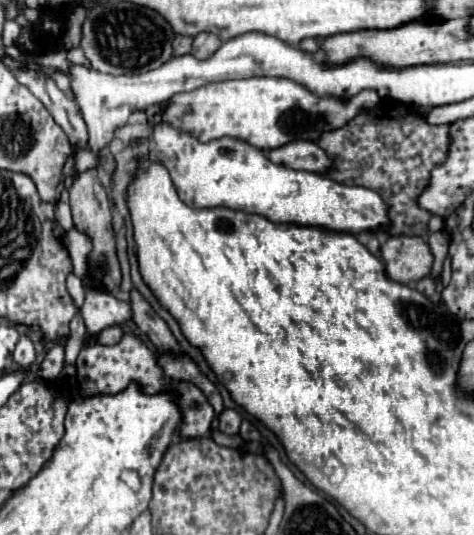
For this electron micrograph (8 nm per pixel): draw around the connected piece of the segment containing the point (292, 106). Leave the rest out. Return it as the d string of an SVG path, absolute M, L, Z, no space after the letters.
M248 77L234 81L208 83L190 93L178 93L162 113L162 121L194 135L206 143L220 137L234 137L262 151L282 147L290 141L318 139L324 131L344 127L360 109L374 107L380 101L376 91L360 91L352 99L318 97L306 87L284 77Z

